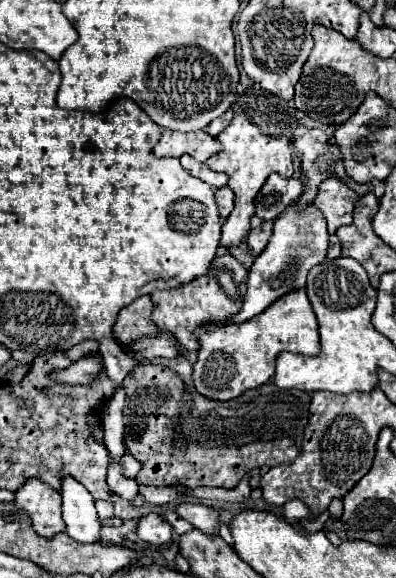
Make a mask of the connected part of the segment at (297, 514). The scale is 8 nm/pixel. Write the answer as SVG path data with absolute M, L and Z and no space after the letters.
M290 500L290 502L286 502L284 504L284 518L288 520L288 522L298 522L298 520L302 520L302 518L306 518L306 520L310 520L310 512L308 512L310 508L302 502L302 500Z

